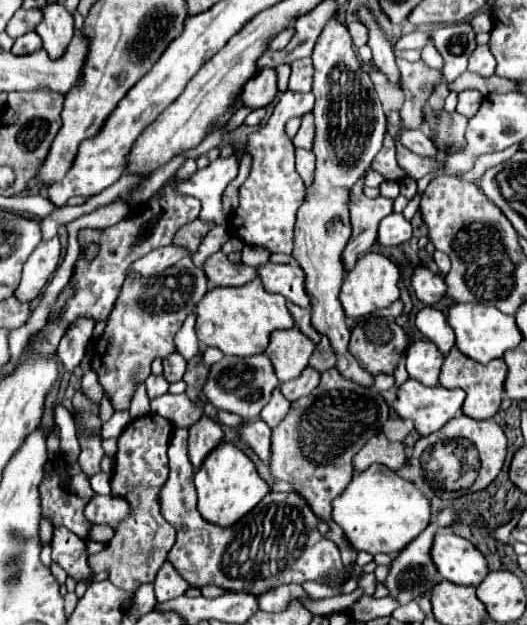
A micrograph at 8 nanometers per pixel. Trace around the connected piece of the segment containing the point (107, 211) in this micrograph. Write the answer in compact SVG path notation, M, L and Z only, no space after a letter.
M120 198L102 206L90 214L82 215L67 224L68 245L66 253L78 253L77 232L82 228L105 229L115 225L130 214L130 207Z

